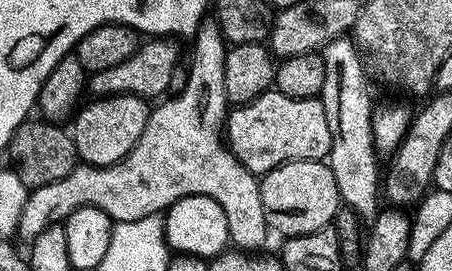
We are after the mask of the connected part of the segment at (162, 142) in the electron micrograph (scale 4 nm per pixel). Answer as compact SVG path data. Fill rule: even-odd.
M207 18L202 21L199 26L197 35L194 37L195 43L195 57L191 60L191 73L187 76L187 85L183 88L183 93L180 96L175 96L172 100L170 98L164 99L164 104L159 109L152 111L147 117L147 125L137 142L135 149L131 151L124 160L118 160L116 164L110 164L106 168L97 168L92 166L76 167L74 172L71 172L63 180L53 182L44 188L34 189L28 195L27 205L24 208L24 213L21 214L21 222L18 230L18 239L28 240L34 242L39 240L43 234L51 227L58 225L60 222L66 221L67 217L72 216L78 208L96 208L105 214L109 214L109 218L113 222L135 223L141 219L149 219L151 217L158 217L160 214L166 213L179 200L184 200L189 196L204 196L205 198L213 198L213 202L217 202L217 206L221 206L221 210L225 210L225 218L229 222L229 234L231 235L231 244L236 249L248 254L258 253L267 244L267 236L269 237L269 229L267 227L267 215L265 214L265 206L261 202L261 190L259 189L260 181L255 175L247 169L240 160L238 160L231 152L230 147L225 143L225 129L229 119L229 101L227 98L227 91L225 90L225 62L227 61L227 53L229 51L229 44L224 39L223 32L219 28L218 23L214 19Z

